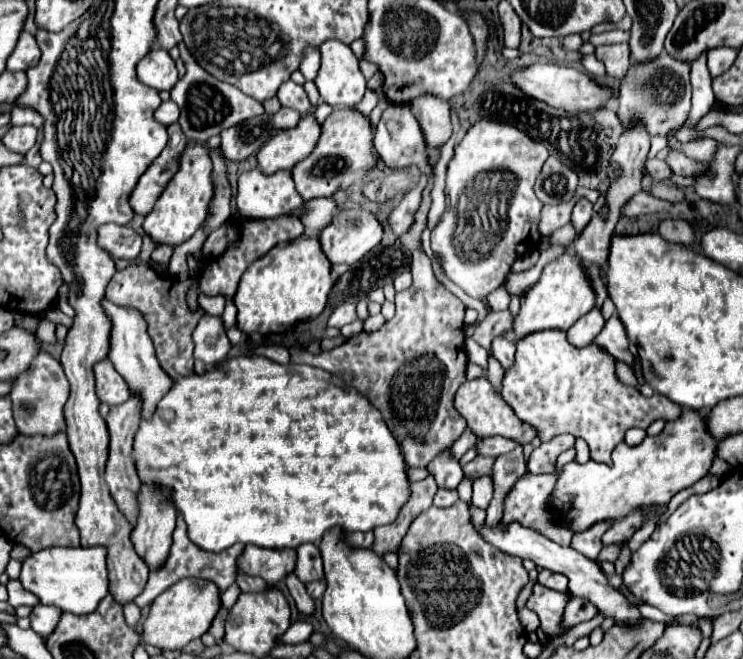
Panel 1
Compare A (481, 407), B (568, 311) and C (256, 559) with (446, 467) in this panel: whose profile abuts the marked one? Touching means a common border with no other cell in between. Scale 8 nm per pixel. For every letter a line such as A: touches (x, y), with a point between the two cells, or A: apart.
A: apart
B: apart
C: apart

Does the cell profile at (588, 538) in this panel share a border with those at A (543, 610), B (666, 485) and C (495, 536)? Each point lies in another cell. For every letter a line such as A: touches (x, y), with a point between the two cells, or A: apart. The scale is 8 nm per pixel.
A: apart
B: touches (593, 525)
C: touches (581, 553)

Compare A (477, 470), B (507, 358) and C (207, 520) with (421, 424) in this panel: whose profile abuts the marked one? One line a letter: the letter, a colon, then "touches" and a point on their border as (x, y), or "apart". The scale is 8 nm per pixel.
A: apart
B: apart
C: touches (365, 398)

